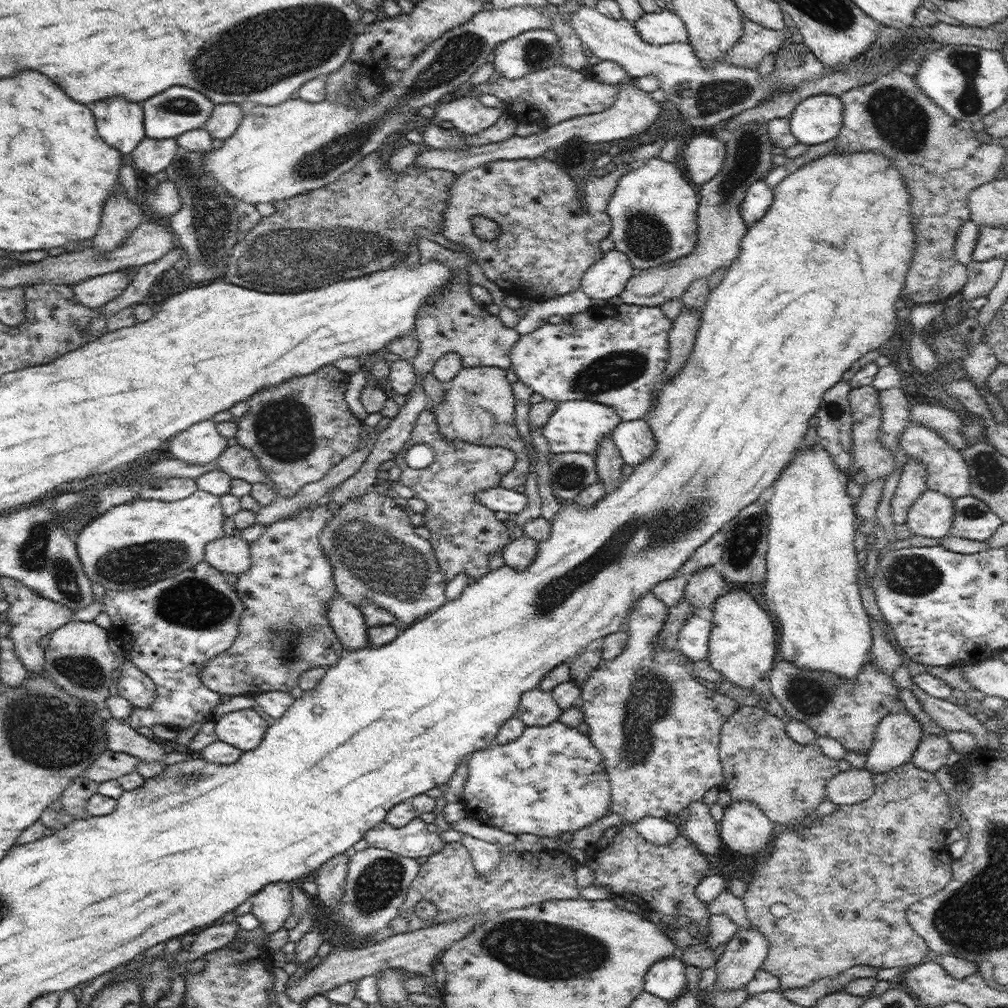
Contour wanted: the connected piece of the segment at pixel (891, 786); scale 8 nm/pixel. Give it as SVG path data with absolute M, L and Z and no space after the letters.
M911 760L897 766L890 772L873 774L875 793L864 802L850 805L839 805L832 815L814 816L801 826L777 826L772 840L772 851L764 865L752 869L750 883L746 894L742 896L746 906L746 916L752 928L763 932L768 939L769 951L761 968L779 978L780 990L810 986L811 982L821 978L834 978L841 972L858 965L868 965L876 968L892 968L894 966L910 966L920 964L929 952L926 941L914 930L907 920L907 910L911 904L936 894L942 890L952 878L952 855L946 845L948 828L951 826L951 805L949 793L938 784L935 772L918 768Z

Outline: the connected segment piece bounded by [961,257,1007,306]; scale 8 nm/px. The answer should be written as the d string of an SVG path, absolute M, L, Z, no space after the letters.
M996 257L984 262L972 261L967 264L967 281L961 288L962 304L967 306L974 299L986 297L998 284L1004 270L1006 257Z

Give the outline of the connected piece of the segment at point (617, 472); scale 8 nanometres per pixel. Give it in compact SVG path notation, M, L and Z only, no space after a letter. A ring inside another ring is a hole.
M606 437L600 441L596 454L595 465L599 481L605 486L607 492L612 492L619 487L623 480L627 479L622 474L625 462L611 437Z

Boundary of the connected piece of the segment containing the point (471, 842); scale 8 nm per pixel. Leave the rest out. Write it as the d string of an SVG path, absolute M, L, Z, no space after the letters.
M461 833L460 835L461 843L470 853L477 873L487 875L490 872L495 872L497 862L506 851L500 849L496 843L480 840L470 834Z

